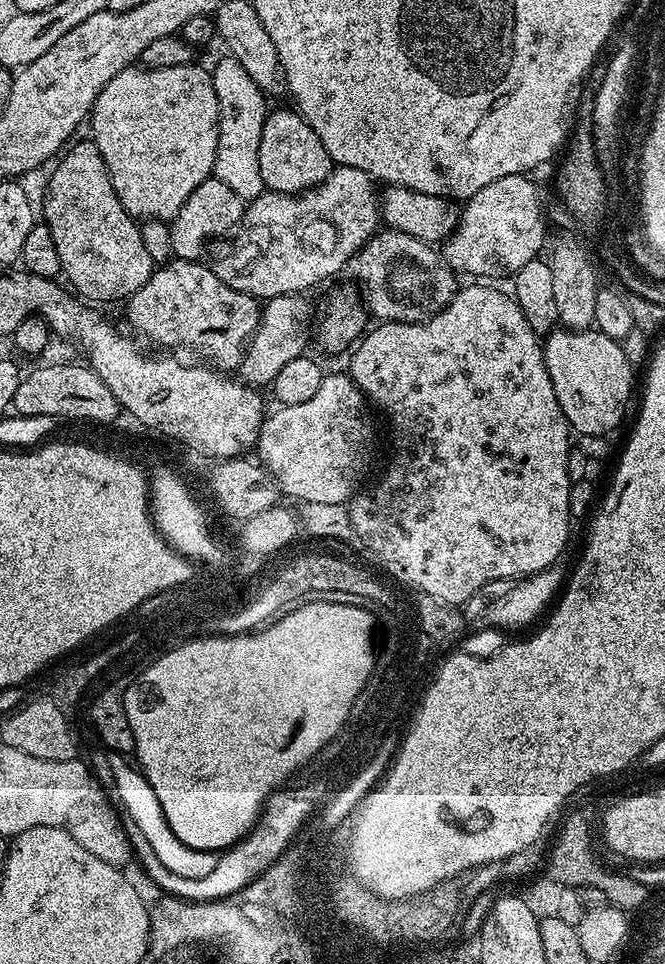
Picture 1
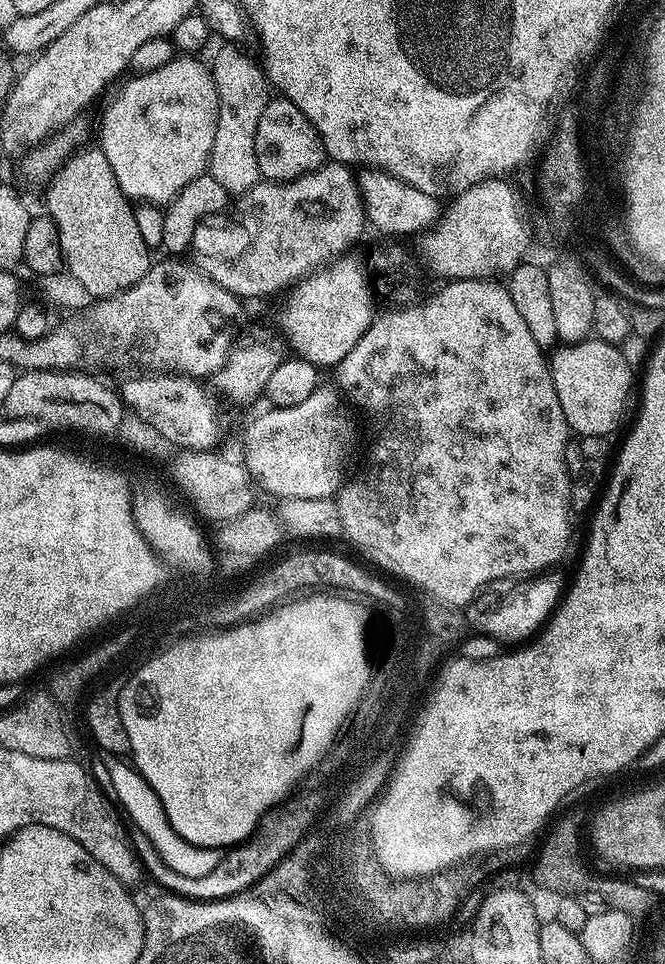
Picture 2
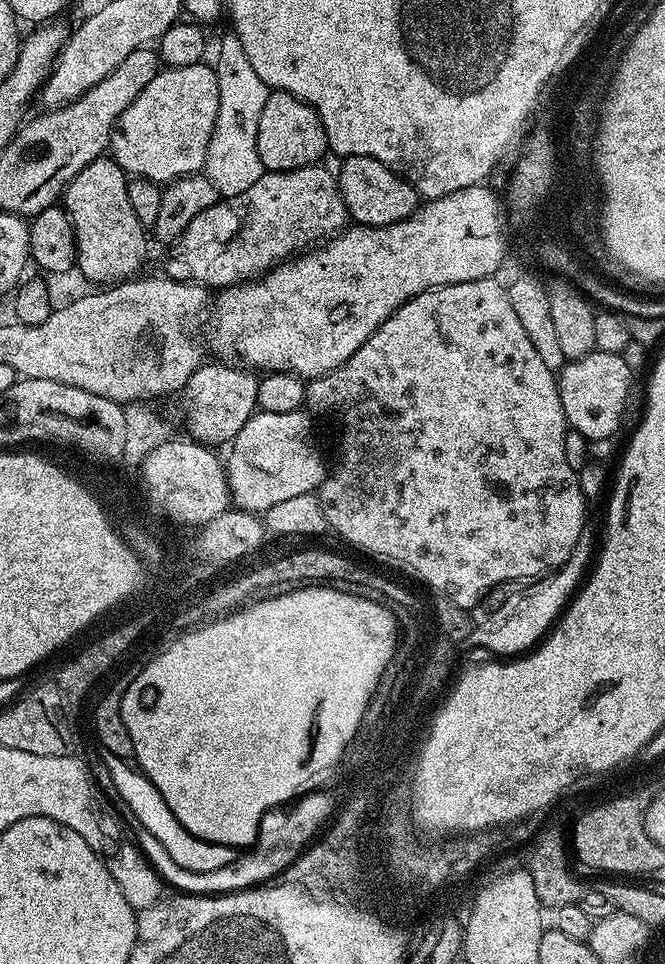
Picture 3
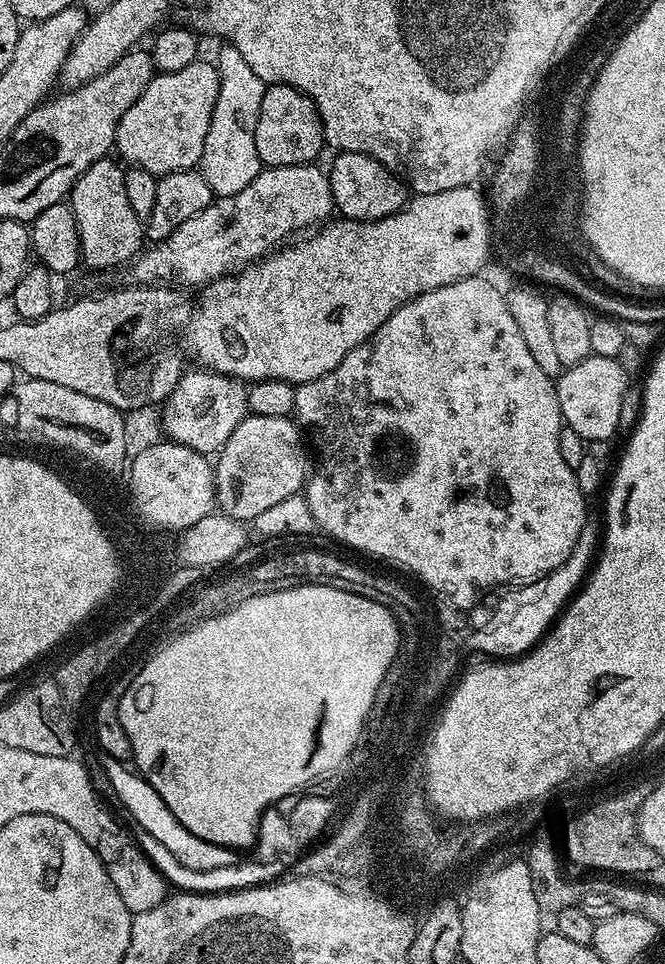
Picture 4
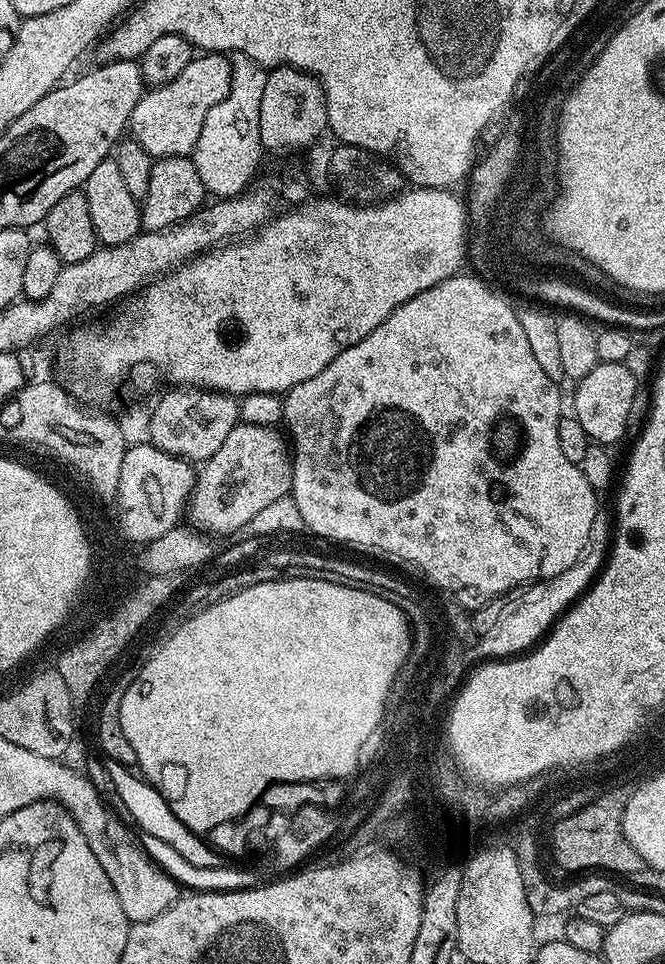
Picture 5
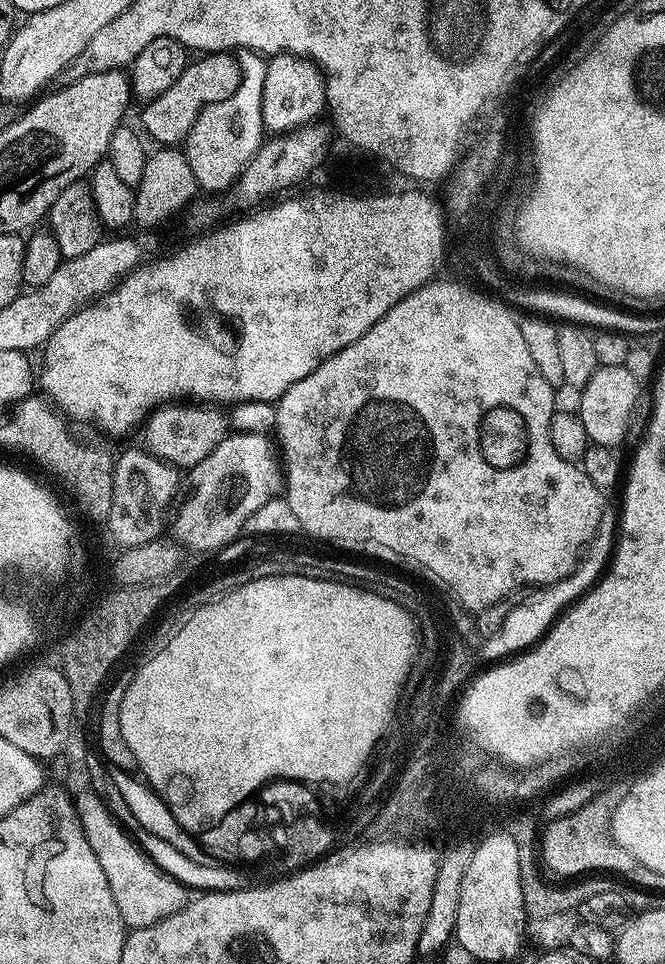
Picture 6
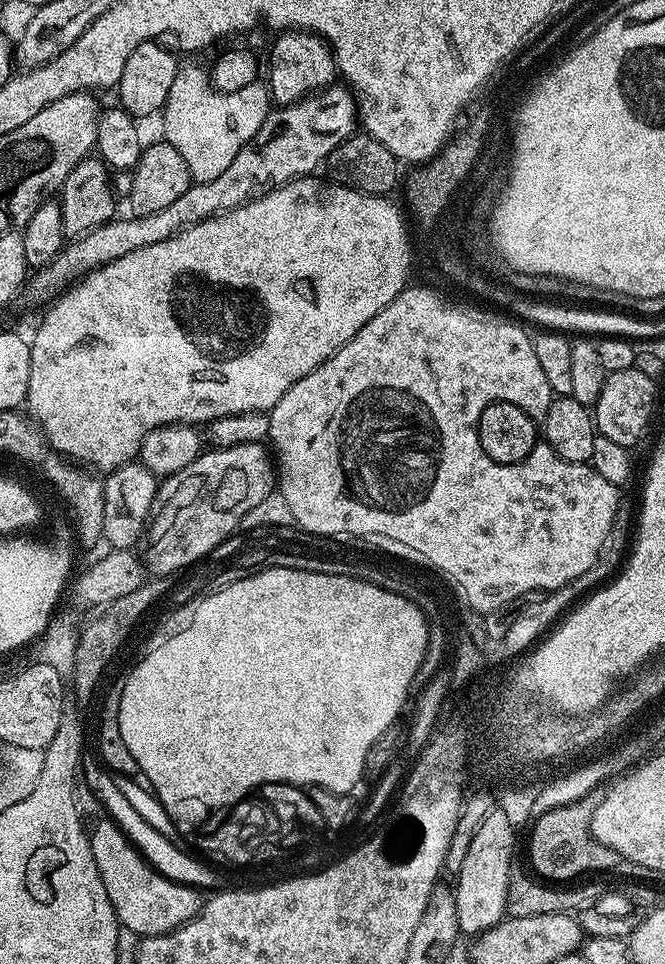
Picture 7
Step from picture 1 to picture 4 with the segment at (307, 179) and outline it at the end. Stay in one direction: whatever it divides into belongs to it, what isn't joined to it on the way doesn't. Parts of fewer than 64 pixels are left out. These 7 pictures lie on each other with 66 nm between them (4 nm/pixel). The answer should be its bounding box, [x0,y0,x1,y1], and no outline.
[254,84,325,168]

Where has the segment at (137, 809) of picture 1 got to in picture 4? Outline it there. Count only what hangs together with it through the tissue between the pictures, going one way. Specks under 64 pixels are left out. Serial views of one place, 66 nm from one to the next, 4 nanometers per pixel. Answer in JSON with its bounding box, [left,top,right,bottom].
[100,756,238,872]

